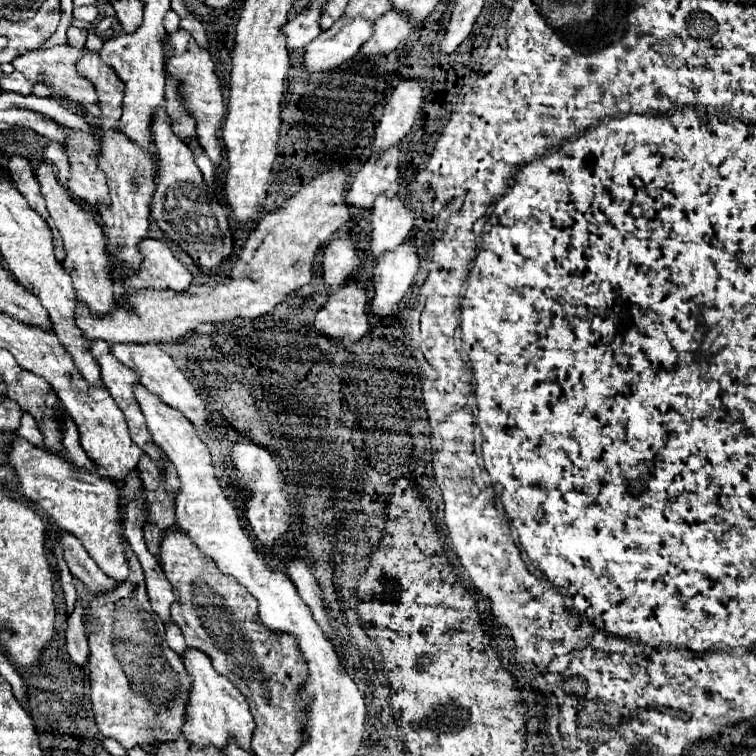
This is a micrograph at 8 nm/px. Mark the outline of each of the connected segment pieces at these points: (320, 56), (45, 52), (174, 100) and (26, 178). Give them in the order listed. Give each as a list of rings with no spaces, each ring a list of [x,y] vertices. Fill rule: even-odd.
[[[340,17],[330,29],[322,31],[304,53],[304,69],[306,73],[324,73],[332,71],[346,61],[350,61],[362,43],[372,35],[372,23],[356,17],[346,19]]]
[[[56,45],[50,49],[34,49],[34,51],[26,51],[24,55],[18,55],[12,65],[16,71],[24,73],[24,77],[30,83],[42,83],[46,87],[52,87],[52,91],[56,91],[56,97],[66,99],[66,101],[74,101],[74,103],[96,103],[96,91],[92,87],[92,83],[84,77],[80,77],[76,73],[76,59],[80,59],[80,49],[74,49],[70,45]]]
[[[166,79],[166,113],[170,115],[172,119],[172,131],[180,137],[180,139],[186,139],[186,137],[196,137],[194,133],[194,127],[196,127],[196,121],[194,117],[178,103],[178,83],[176,79]]]
[[[10,155],[6,165],[8,165],[10,179],[14,181],[16,189],[26,197],[28,205],[30,205],[34,211],[38,211],[38,215],[42,215],[42,217],[48,221],[48,225],[54,229],[52,217],[50,217],[48,209],[46,209],[46,203],[44,203],[44,197],[42,197],[42,193],[40,193],[40,185],[38,185],[38,181],[36,181],[36,177],[34,177],[34,171],[32,171],[30,161],[28,161],[26,157],[22,157],[22,155]]]

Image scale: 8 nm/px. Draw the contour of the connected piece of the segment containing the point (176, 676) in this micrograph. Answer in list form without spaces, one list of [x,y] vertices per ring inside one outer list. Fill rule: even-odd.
[[[130,547],[126,549],[126,555],[130,567],[128,579],[124,583],[118,583],[118,587],[110,593],[94,595],[88,605],[88,615],[84,623],[88,629],[86,637],[90,645],[88,671],[92,685],[92,709],[102,737],[112,737],[126,749],[138,745],[144,751],[152,751],[154,739],[174,741],[180,737],[182,715],[190,693],[190,679],[182,665],[182,659],[166,643],[164,623],[160,623],[160,617],[152,611],[144,587],[144,571],[140,567],[140,561],[134,559]]]

